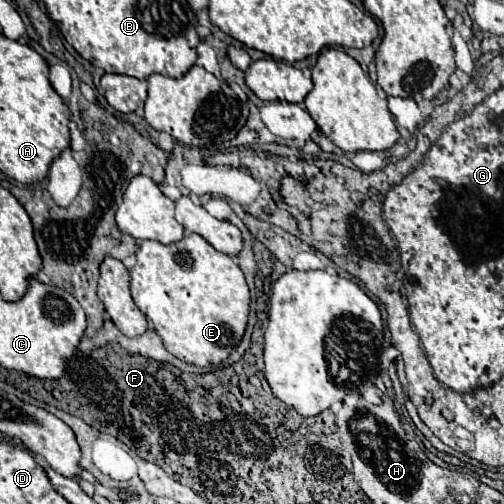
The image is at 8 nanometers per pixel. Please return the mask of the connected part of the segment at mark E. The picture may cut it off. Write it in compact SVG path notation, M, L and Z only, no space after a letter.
M187 233L179 243L169 245L159 241L143 241L135 255L137 263L131 269L131 295L135 305L147 315L148 328L158 333L165 349L177 359L197 367L221 365L239 345L249 317L249 289L235 259L217 251L195 233Z

